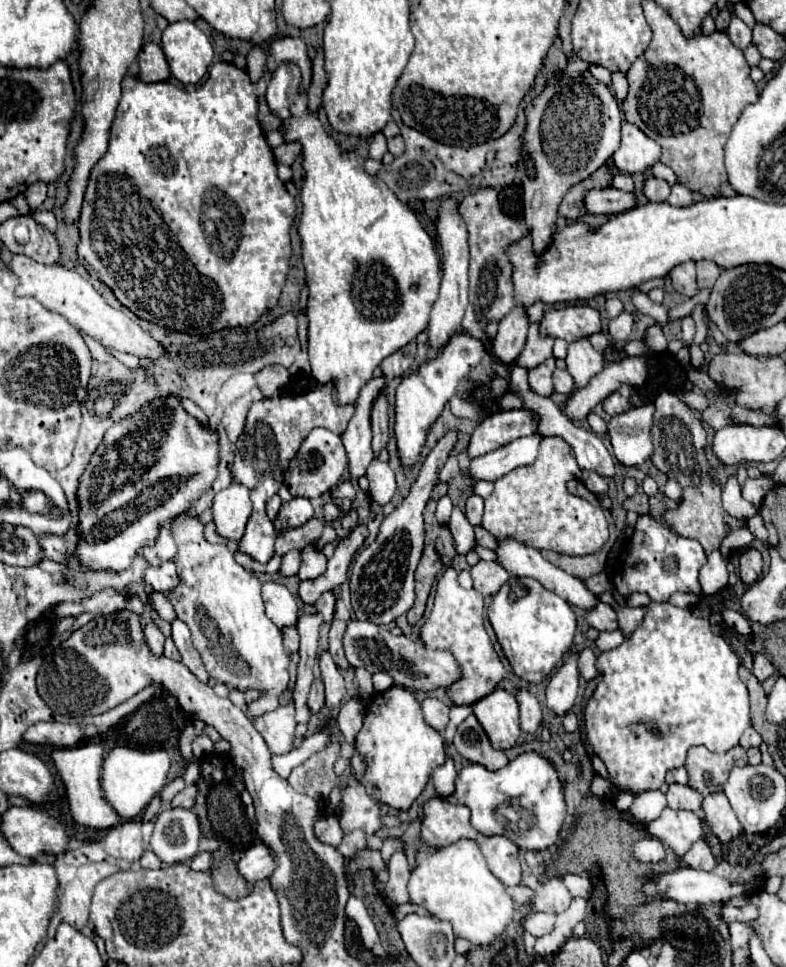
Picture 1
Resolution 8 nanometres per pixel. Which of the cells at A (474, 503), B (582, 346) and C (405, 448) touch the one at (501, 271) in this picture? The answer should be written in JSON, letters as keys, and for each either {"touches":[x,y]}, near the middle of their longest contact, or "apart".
{"A":"apart","B":"apart","C":{"touches":[472,337]}}

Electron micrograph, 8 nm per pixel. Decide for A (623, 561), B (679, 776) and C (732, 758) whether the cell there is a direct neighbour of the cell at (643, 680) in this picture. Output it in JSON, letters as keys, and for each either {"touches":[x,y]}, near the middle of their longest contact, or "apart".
{"A":{"touches":[649,597]},"B":{"touches":[670,769]},"C":{"touches":[707,749]}}

